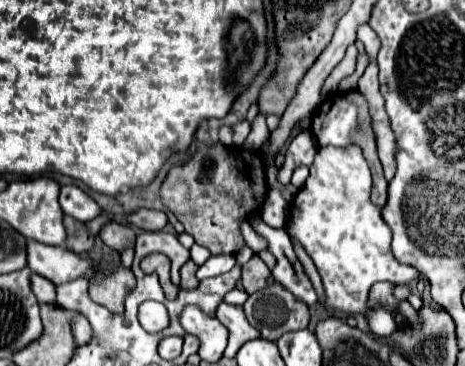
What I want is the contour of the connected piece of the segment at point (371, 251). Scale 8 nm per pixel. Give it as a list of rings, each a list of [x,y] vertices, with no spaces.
[[[321,147],[311,165],[311,175],[307,177],[303,189],[299,189],[293,205],[289,209],[289,221],[285,225],[287,233],[301,241],[309,257],[313,259],[325,289],[325,309],[333,317],[335,313],[363,315],[367,319],[369,331],[377,335],[391,335],[397,327],[395,315],[383,305],[369,307],[369,289],[377,281],[389,281],[393,285],[409,285],[419,281],[419,271],[411,265],[399,263],[391,253],[391,227],[387,227],[379,205],[371,201],[371,171],[359,147]]]

